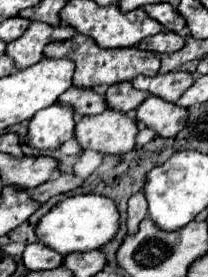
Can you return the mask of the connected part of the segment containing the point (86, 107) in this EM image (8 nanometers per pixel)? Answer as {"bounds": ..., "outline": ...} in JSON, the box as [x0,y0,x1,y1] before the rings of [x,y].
{"bounds":[57,86,107,116],"outline":[[[75,86],[63,92],[63,96],[59,96],[57,102],[63,106],[71,106],[73,112],[79,116],[93,116],[107,108],[103,94],[97,94],[91,88],[75,88]]]}

